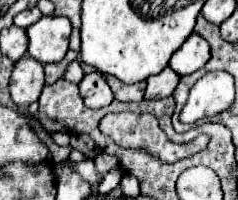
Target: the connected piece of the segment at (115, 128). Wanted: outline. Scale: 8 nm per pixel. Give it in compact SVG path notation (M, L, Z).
M120 112L120 114L106 114L100 122L100 130L112 138L118 146L128 148L128 150L145 149L151 155L155 156L160 162L172 164L178 160L190 157L200 150L204 150L210 142L210 138L206 134L200 134L198 138L186 142L186 144L176 144L172 140L166 138L166 134L160 130L158 120L154 118L154 114L134 114L134 112Z

